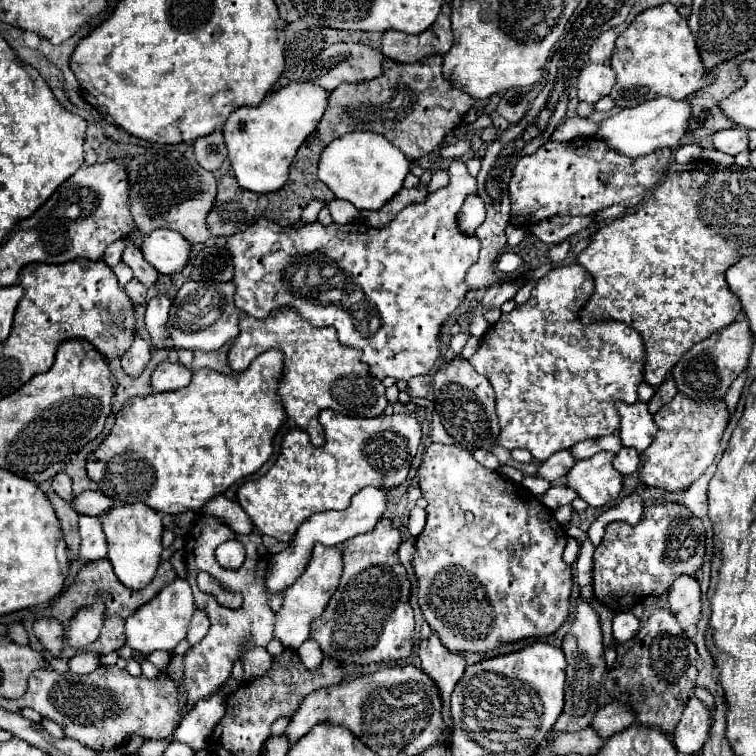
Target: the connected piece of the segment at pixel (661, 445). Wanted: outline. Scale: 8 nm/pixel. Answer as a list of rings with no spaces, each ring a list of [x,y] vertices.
[[[678,392],[670,404],[662,406],[654,414],[658,434],[642,452],[642,466],[638,470],[640,482],[648,488],[658,488],[664,492],[690,488],[690,484],[698,480],[714,462],[728,420],[730,410],[726,408],[724,400],[716,400],[714,404],[698,404],[698,400],[690,400],[690,396]]]

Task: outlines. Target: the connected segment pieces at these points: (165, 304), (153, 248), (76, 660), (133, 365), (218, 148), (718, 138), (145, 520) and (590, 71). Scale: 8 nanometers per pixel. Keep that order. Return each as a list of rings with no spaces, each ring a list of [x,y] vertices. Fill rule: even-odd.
[[[162,288],[156,292],[154,298],[150,298],[146,302],[146,328],[148,328],[152,344],[156,348],[164,348],[168,308],[170,308],[170,298],[166,296],[166,292]]]
[[[154,230],[144,236],[140,246],[144,260],[160,274],[178,274],[190,256],[190,242],[186,242],[174,230]]]
[[[80,652],[74,658],[70,658],[70,662],[68,662],[70,672],[74,672],[74,674],[88,674],[88,672],[96,670],[98,664],[100,664],[100,658],[98,658],[98,654],[92,654],[92,652]]]
[[[136,332],[134,334],[134,340],[132,340],[132,346],[126,350],[126,354],[120,358],[122,362],[122,368],[132,374],[132,376],[138,376],[146,364],[150,360],[150,344]]]
[[[214,130],[210,136],[198,138],[194,142],[194,154],[202,168],[216,170],[226,162],[226,146],[222,138],[222,130]]]
[[[730,128],[730,130],[716,132],[714,134],[714,148],[720,152],[726,152],[730,156],[746,152],[748,150],[748,130]]]
[[[136,502],[124,506],[112,506],[106,516],[100,518],[102,530],[108,542],[108,560],[114,566],[118,580],[130,590],[142,590],[156,574],[162,552],[162,518],[150,506]]]
[[[590,62],[580,70],[576,86],[578,86],[578,100],[594,104],[600,98],[604,98],[614,86],[614,72],[606,64]]]

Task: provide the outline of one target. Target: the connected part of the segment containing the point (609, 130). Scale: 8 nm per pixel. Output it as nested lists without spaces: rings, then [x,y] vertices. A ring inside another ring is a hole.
[[[662,96],[634,108],[624,108],[622,112],[602,120],[598,124],[598,130],[594,132],[594,138],[606,142],[608,148],[614,148],[614,152],[622,156],[642,158],[662,148],[676,148],[686,132],[688,118],[690,118],[690,104],[686,100],[672,100],[668,96]]]

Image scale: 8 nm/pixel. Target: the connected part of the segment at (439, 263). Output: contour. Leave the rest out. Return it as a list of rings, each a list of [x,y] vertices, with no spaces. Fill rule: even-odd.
[[[454,160],[448,168],[450,184],[446,188],[428,194],[422,204],[408,204],[386,228],[370,228],[362,222],[322,226],[320,222],[280,226],[272,220],[258,218],[244,232],[232,234],[226,240],[226,250],[234,264],[234,306],[254,318],[266,318],[272,310],[288,306],[294,308],[302,320],[314,326],[332,326],[338,332],[338,340],[348,348],[360,348],[364,362],[370,366],[370,374],[378,380],[392,376],[396,380],[410,380],[420,374],[430,374],[436,358],[440,356],[440,332],[442,324],[456,312],[464,300],[468,288],[464,276],[468,268],[478,260],[480,242],[476,236],[466,236],[458,230],[456,216],[466,196],[476,194],[476,178],[468,174],[462,160]],[[322,268],[334,268],[330,280],[322,280],[318,272]],[[316,286],[326,288],[328,304],[316,306]]]

